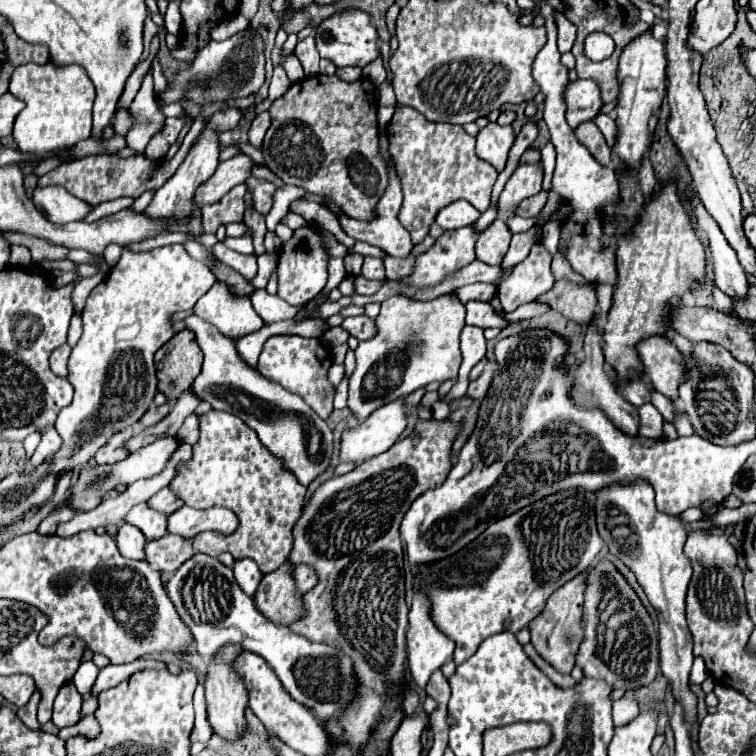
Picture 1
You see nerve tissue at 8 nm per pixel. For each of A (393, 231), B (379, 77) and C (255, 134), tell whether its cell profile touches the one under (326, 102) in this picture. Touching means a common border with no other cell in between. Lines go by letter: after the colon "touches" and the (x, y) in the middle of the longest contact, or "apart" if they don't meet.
A: touches (384, 191)
B: touches (370, 81)
C: touches (268, 127)

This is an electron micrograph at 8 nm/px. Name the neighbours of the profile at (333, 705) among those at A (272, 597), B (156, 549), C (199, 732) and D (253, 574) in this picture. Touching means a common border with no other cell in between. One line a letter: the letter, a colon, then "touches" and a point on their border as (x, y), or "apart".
A: touches (265, 616)
B: touches (183, 562)
C: apart
D: touches (238, 585)

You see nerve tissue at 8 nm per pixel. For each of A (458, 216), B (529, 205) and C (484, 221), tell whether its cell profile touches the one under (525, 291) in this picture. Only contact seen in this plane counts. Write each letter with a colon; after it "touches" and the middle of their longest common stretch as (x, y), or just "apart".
A: apart
B: apart
C: apart

